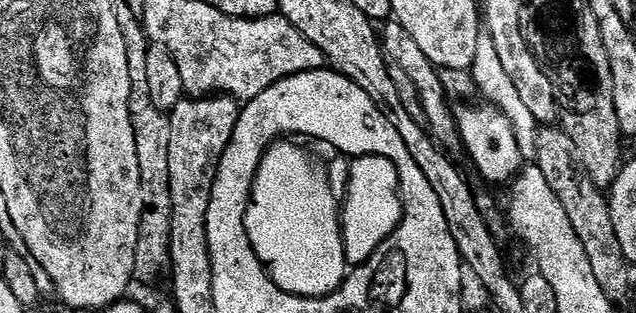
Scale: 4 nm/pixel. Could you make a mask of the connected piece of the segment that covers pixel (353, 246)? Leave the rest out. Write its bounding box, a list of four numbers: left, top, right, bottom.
[342,157,402,267]

